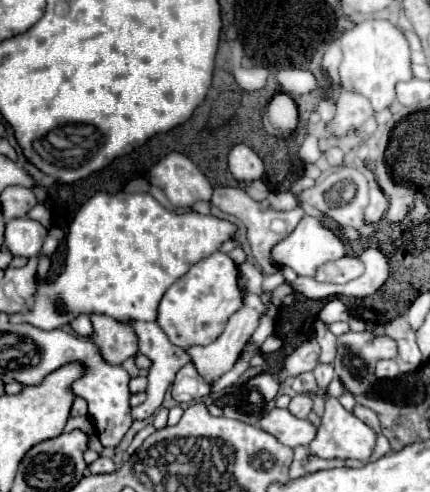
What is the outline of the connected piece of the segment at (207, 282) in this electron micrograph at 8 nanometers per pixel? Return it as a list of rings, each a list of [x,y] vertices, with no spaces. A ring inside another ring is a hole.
[[[215,251],[195,263],[185,277],[173,283],[163,295],[157,311],[157,325],[173,341],[189,349],[193,345],[209,345],[225,329],[227,319],[243,307],[243,291],[239,287],[239,267],[221,251]]]

